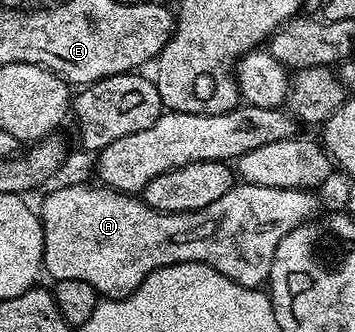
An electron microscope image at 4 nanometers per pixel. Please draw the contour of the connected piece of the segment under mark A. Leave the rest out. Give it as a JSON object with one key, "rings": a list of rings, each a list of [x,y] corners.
{"rings":[[[88,181],[77,185],[69,185],[68,188],[57,189],[56,191],[47,191],[44,194],[43,204],[38,204],[37,214],[40,221],[43,222],[43,271],[46,274],[51,274],[52,280],[55,281],[60,279],[65,281],[85,281],[88,285],[93,285],[93,289],[99,292],[100,296],[108,299],[123,299],[127,295],[131,295],[139,288],[141,281],[145,281],[145,277],[149,277],[149,273],[153,273],[162,267],[177,265],[178,263],[204,263],[217,273],[221,273],[241,285],[262,288],[270,280],[273,257],[277,253],[277,245],[281,245],[281,239],[293,229],[297,229],[308,222],[318,212],[315,210],[319,207],[319,199],[315,196],[318,194],[311,191],[269,189],[265,185],[240,182],[238,185],[231,187],[229,193],[225,193],[225,197],[213,201],[213,206],[215,207],[215,239],[203,239],[203,215],[200,211],[180,211],[178,213],[174,211],[158,211],[150,207],[148,203],[144,203],[142,198],[136,197],[134,194],[115,191],[113,188],[104,185],[96,185],[97,187],[94,187],[93,184],[95,183]]]}

